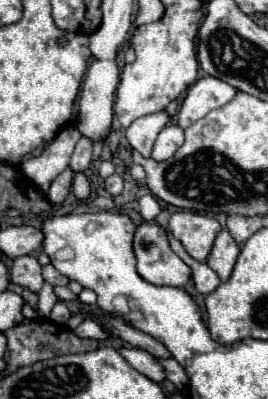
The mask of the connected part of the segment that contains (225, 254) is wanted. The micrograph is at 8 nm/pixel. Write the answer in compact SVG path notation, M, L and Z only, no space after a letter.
M222 230L214 240L214 246L212 246L212 252L210 252L206 264L220 276L222 282L226 282L234 270L238 254L240 254L238 242L232 238L232 234L228 230Z

